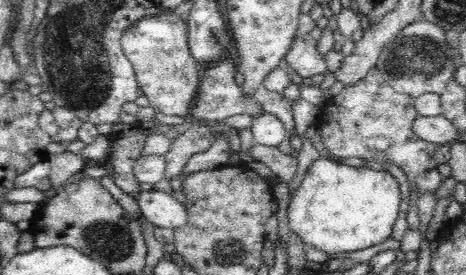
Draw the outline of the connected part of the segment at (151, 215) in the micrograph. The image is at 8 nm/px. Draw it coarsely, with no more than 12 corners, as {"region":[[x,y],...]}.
{"region":[[140,191],[142,214],[155,227],[187,220],[184,205],[164,191]]}

